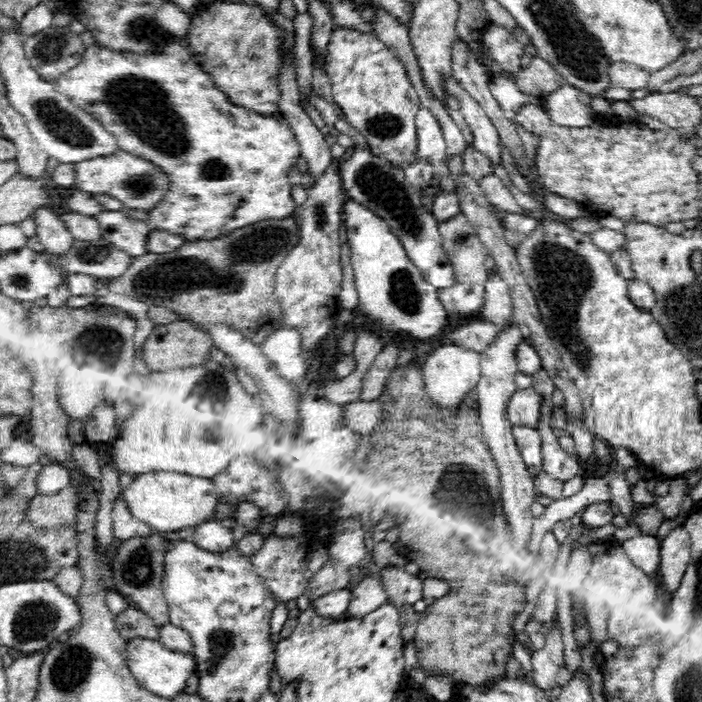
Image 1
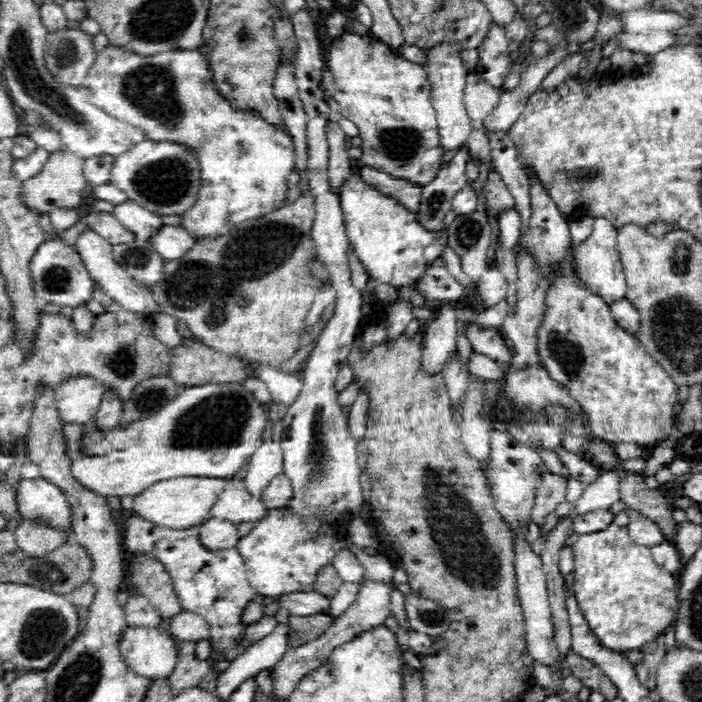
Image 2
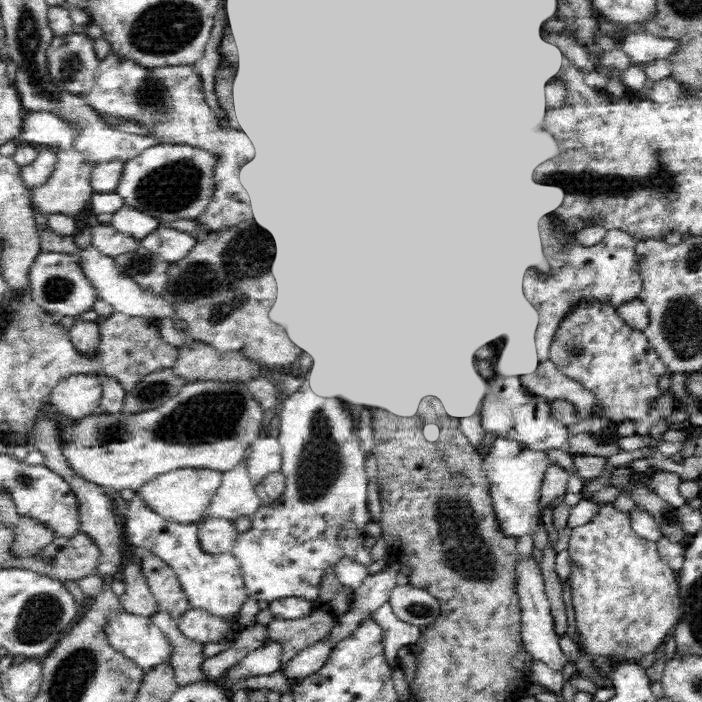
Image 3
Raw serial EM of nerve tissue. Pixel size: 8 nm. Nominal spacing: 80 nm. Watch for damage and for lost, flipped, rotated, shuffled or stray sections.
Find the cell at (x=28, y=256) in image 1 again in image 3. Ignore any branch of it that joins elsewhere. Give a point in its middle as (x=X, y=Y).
(x=57, y=285)

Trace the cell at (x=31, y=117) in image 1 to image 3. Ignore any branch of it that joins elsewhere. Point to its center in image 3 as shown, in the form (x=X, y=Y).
(x=25, y=14)

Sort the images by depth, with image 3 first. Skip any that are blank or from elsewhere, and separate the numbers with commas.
3, 2, 1

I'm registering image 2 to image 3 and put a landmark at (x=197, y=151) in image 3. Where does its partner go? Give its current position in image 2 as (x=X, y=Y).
(x=196, y=143)

